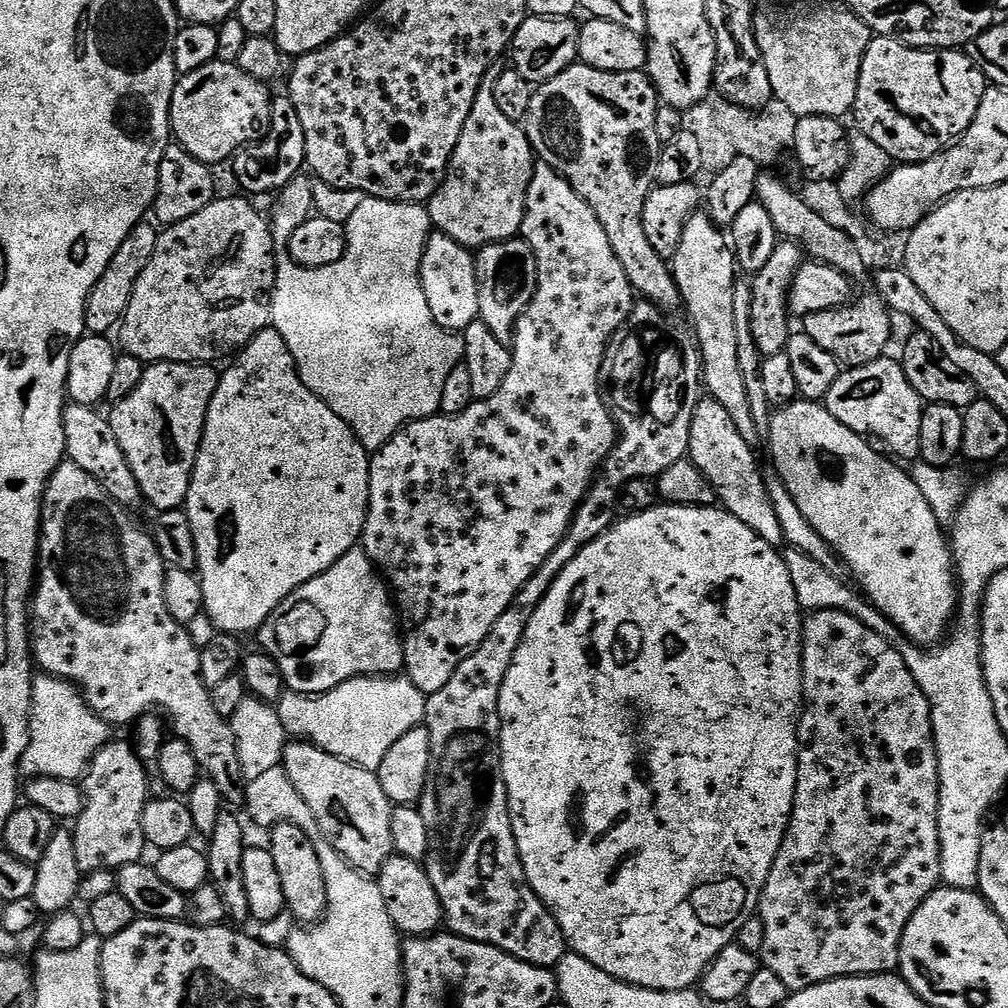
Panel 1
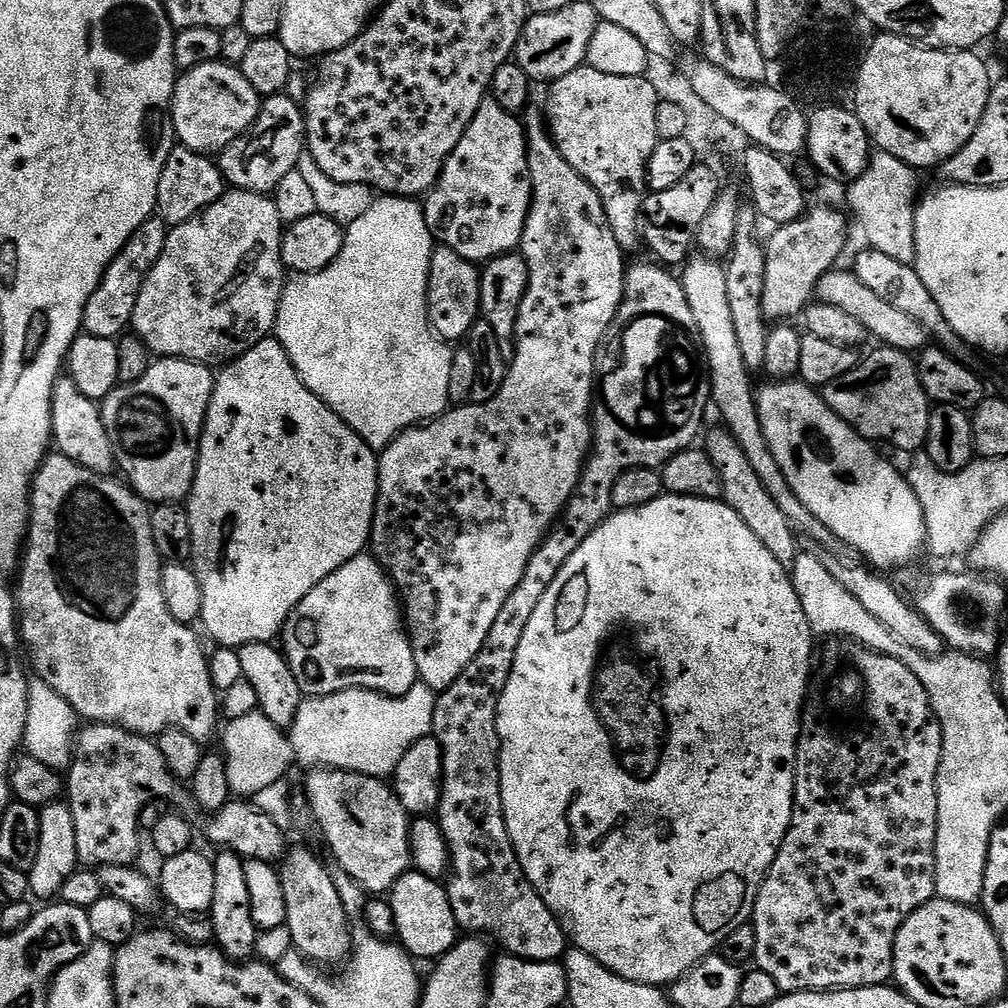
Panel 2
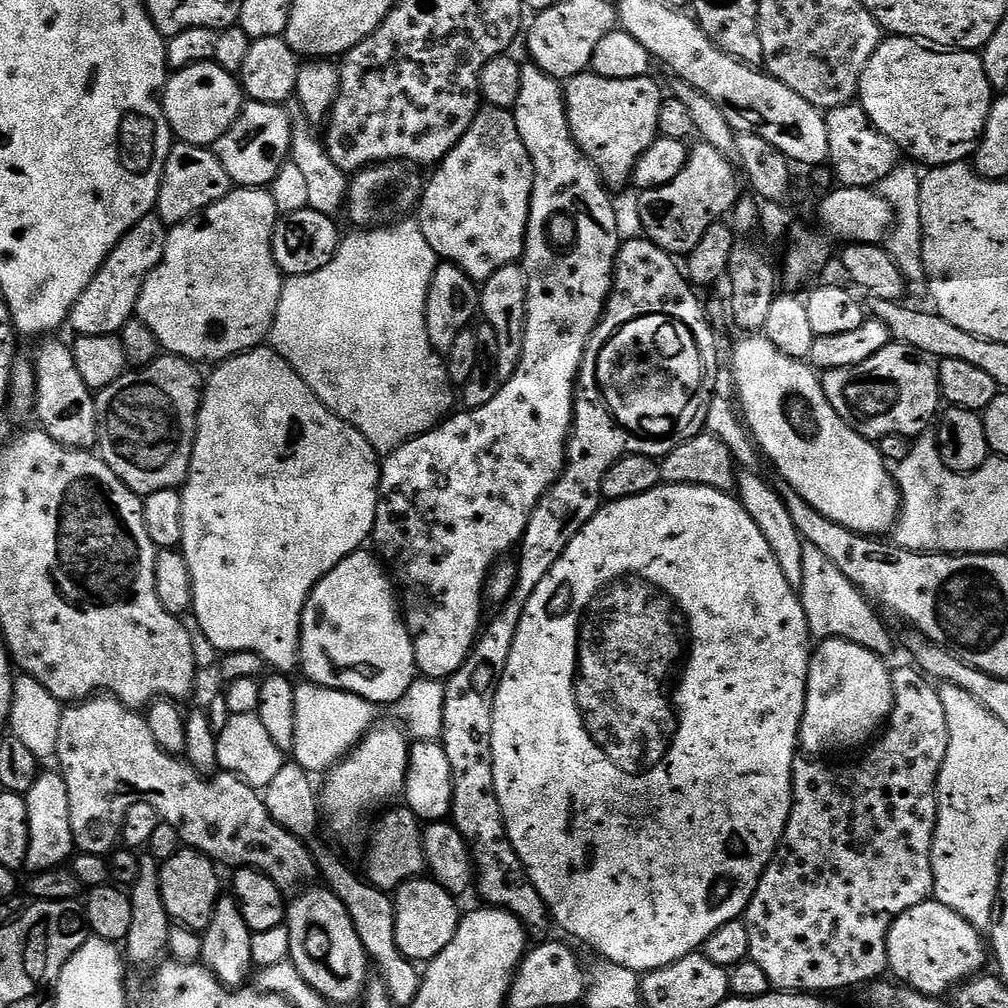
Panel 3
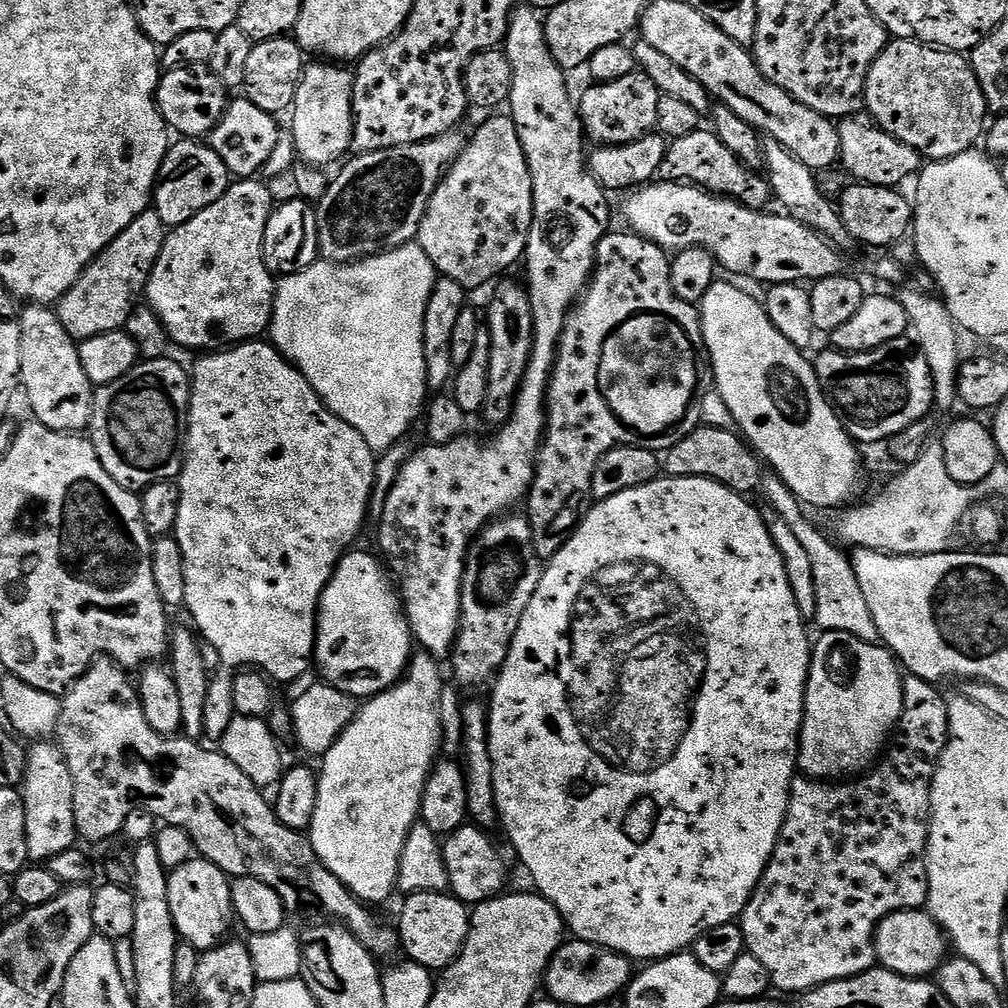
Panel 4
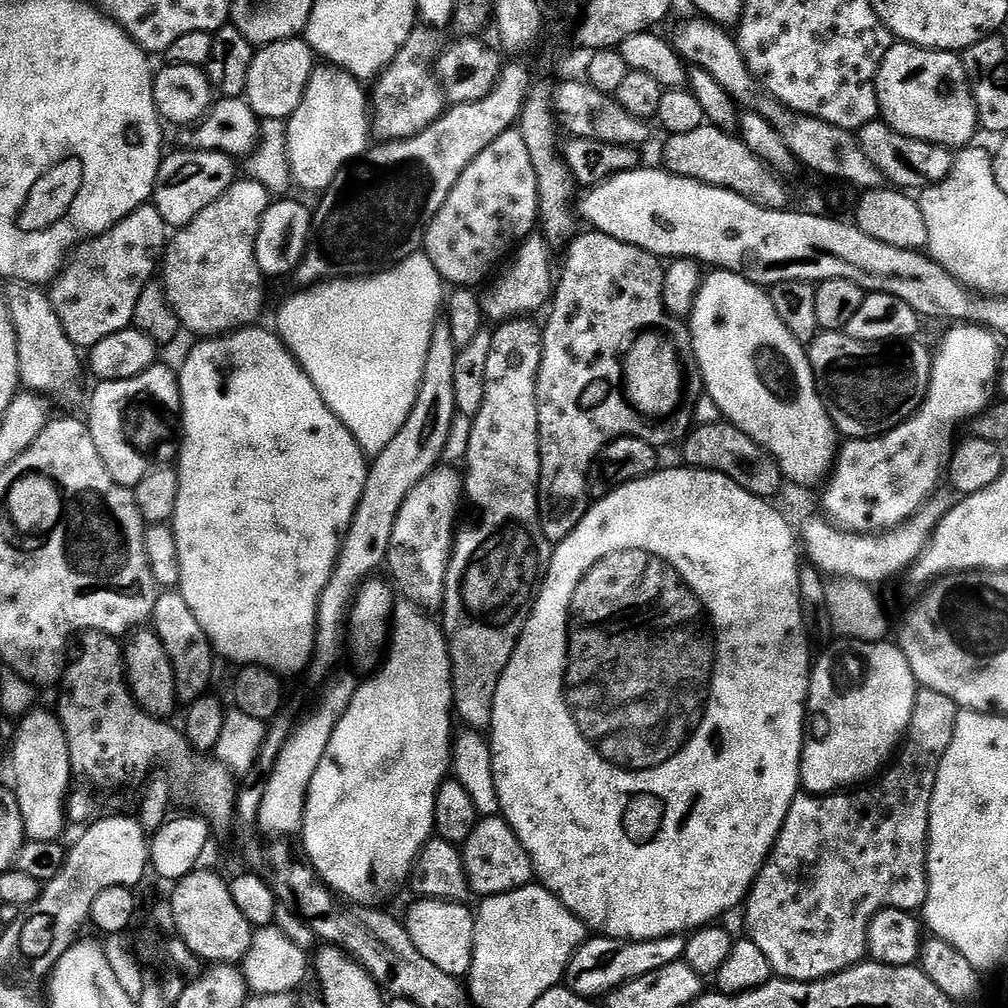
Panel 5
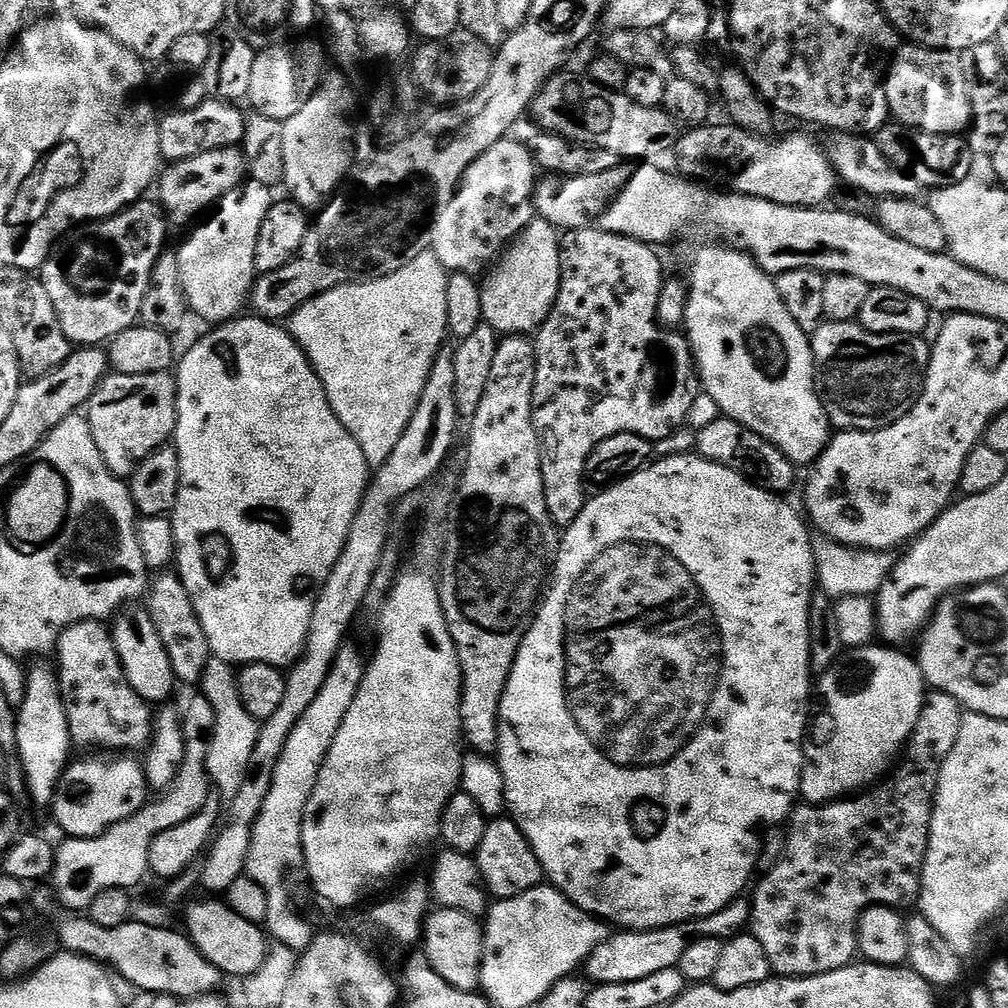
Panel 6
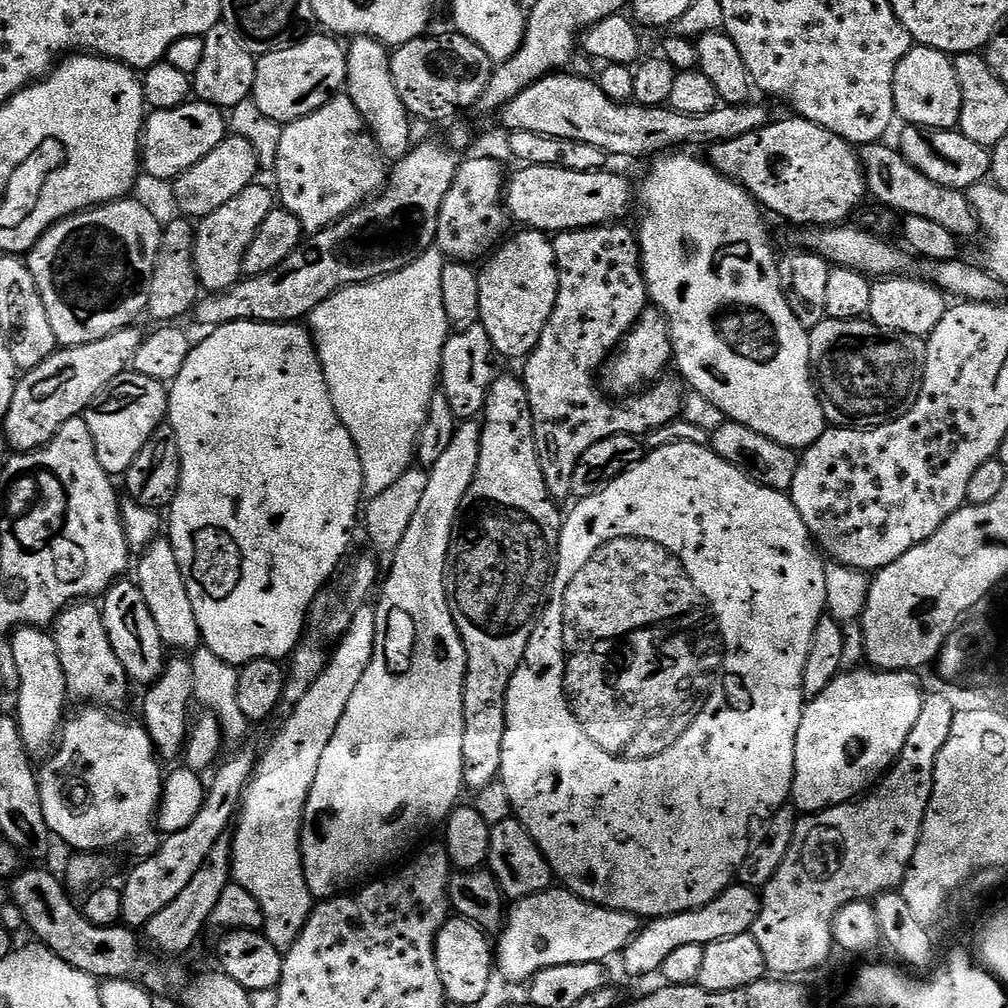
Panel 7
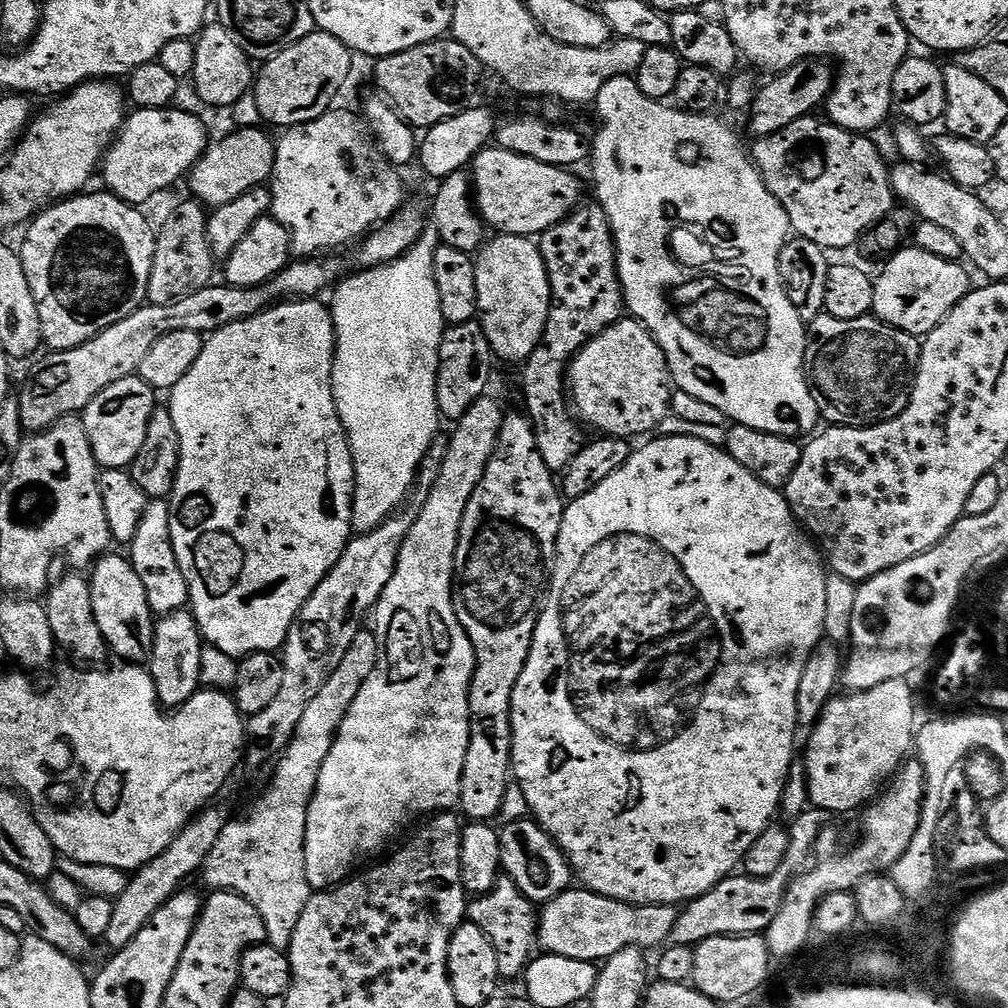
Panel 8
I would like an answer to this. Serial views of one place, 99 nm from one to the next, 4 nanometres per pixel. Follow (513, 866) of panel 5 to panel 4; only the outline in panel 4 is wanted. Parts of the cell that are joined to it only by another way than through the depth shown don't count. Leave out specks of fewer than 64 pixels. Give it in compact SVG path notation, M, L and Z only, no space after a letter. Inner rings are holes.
M466 822L458 830L447 833L442 840L442 851L446 862L448 887L451 895L461 900L465 906L483 904L485 900L493 899L505 891L504 883L508 880L508 864L500 853L500 848L488 837L489 833L475 823Z

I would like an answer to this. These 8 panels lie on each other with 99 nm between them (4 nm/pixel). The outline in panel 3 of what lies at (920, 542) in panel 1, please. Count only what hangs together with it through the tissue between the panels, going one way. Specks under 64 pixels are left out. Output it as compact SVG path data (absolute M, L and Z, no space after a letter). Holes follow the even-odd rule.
M744 334L741 340L732 348L732 380L736 383L735 399L738 401L739 411L742 413L742 419L747 425L748 431L751 433L752 439L755 441L757 449L780 471L780 480L788 484L796 493L803 498L810 506L814 506L814 510L818 510L818 514L822 514L826 519L838 522L838 526L846 526L846 530L851 532L859 532L862 536L879 537L880 532L891 533L897 520L900 519L900 488L896 485L896 477L890 471L890 464L880 453L877 445L871 440L867 440L862 434L857 432L846 423L834 410L834 406L830 406L830 402L824 393L824 385L821 377L818 375L817 369L811 364L790 358L786 354L782 354L782 350L778 350L778 346L774 346L774 342L770 342L763 334Z

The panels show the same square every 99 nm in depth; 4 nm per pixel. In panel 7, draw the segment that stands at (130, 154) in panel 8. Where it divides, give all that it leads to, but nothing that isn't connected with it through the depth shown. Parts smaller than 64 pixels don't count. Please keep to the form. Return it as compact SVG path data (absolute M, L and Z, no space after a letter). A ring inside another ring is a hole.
M189 102L170 110L155 110L145 119L142 133L142 168L156 180L175 181L190 166L214 151L229 135L225 113L213 104Z

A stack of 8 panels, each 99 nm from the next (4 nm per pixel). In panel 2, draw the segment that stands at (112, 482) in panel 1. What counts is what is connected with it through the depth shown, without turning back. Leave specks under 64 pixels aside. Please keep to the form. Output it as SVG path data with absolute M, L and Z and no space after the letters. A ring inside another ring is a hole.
M67 374L61 375L52 391L52 439L55 451L78 462L78 466L86 466L103 476L116 468L114 450L110 434L106 434L106 426L102 422L100 404L86 398L86 394L74 386L72 377Z

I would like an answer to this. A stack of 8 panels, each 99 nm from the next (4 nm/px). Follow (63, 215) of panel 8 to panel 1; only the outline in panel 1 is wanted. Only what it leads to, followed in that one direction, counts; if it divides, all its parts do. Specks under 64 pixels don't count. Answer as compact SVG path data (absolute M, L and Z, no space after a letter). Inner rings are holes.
M141 222L138 226L128 229L126 242L118 246L118 254L114 254L114 258L110 258L110 266L106 266L106 274L102 274L94 290L90 290L90 298L86 302L86 314L84 315L84 326L89 333L111 333L111 328L113 331L123 320L126 306L130 306L130 298L134 294L134 286L142 270L146 270L150 258L154 258L154 246L158 246L160 232L157 225L152 224Z

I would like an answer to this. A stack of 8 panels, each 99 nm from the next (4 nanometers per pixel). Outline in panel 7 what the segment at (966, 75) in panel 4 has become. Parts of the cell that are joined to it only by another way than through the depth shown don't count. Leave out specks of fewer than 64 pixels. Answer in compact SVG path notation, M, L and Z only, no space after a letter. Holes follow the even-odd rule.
M913 46L898 62L898 70L894 70L894 106L896 115L905 125L923 128L955 129L960 123L960 107L962 106L962 90L958 86L958 74L953 57L947 52L939 52L933 48Z

